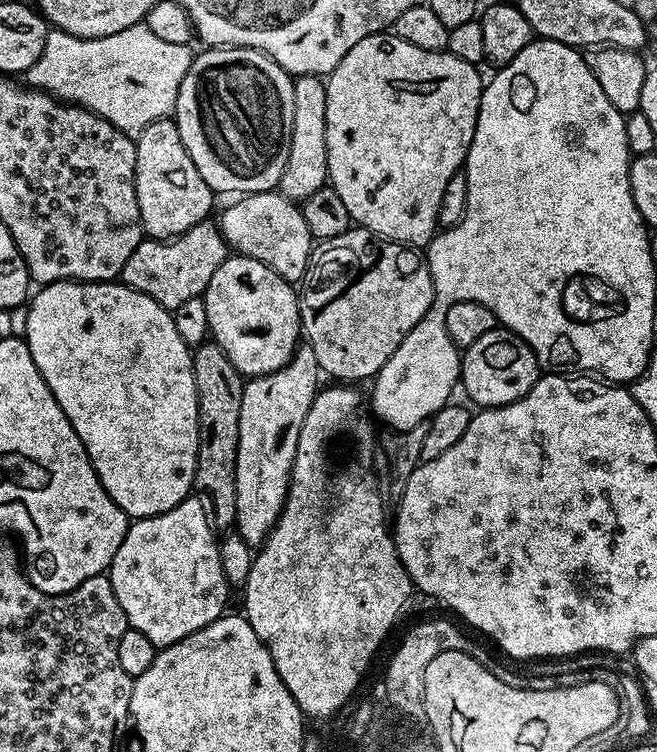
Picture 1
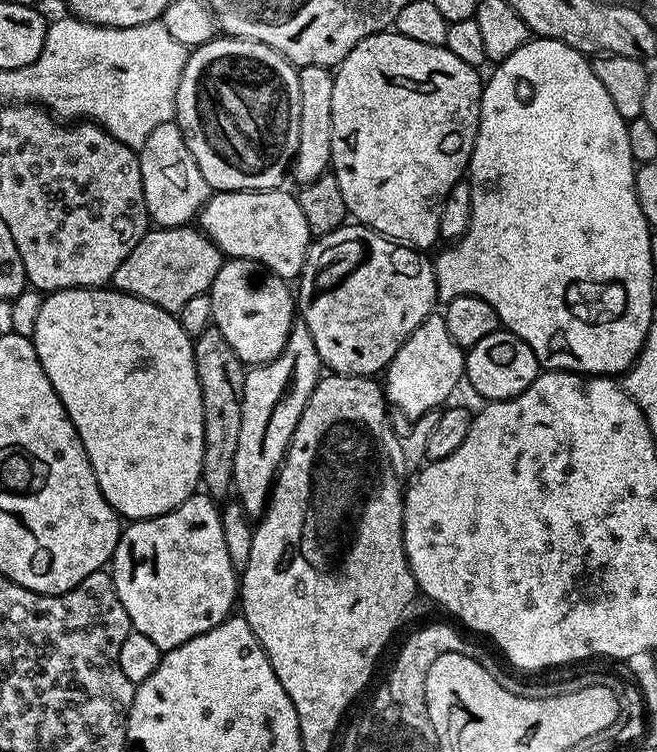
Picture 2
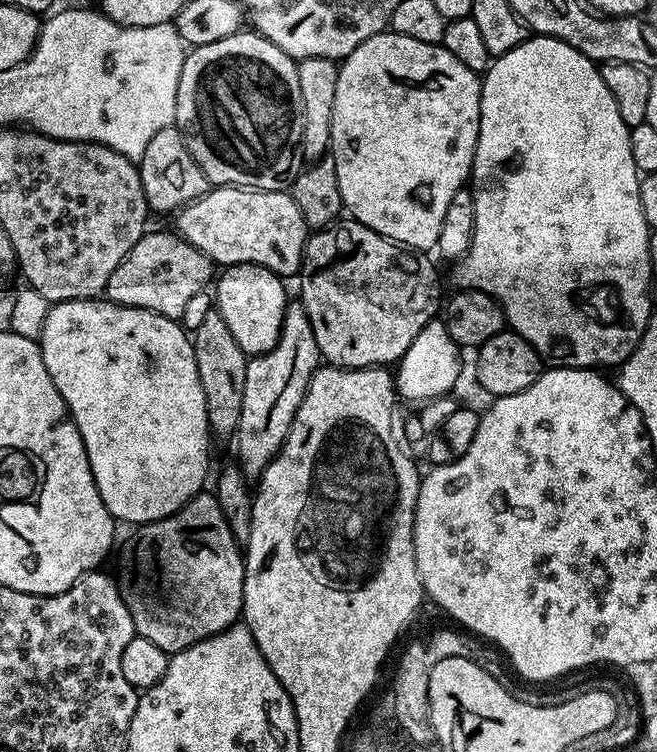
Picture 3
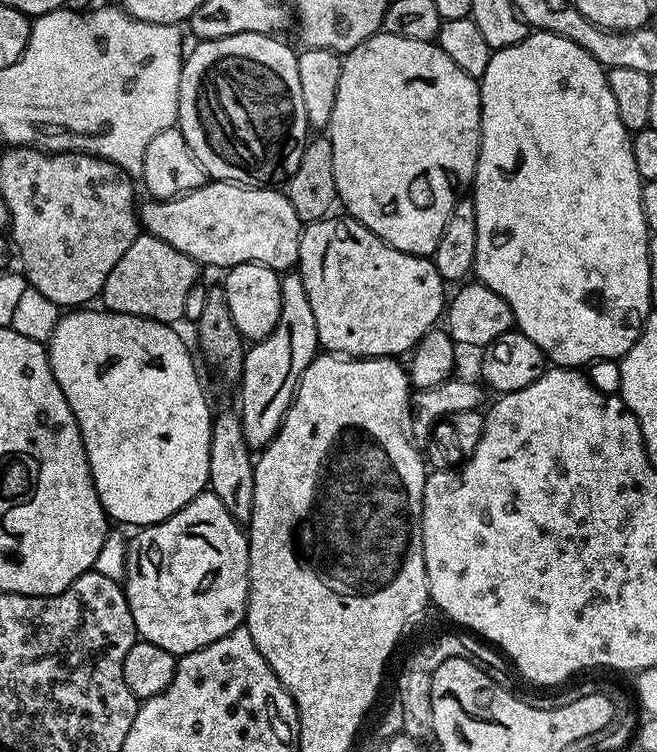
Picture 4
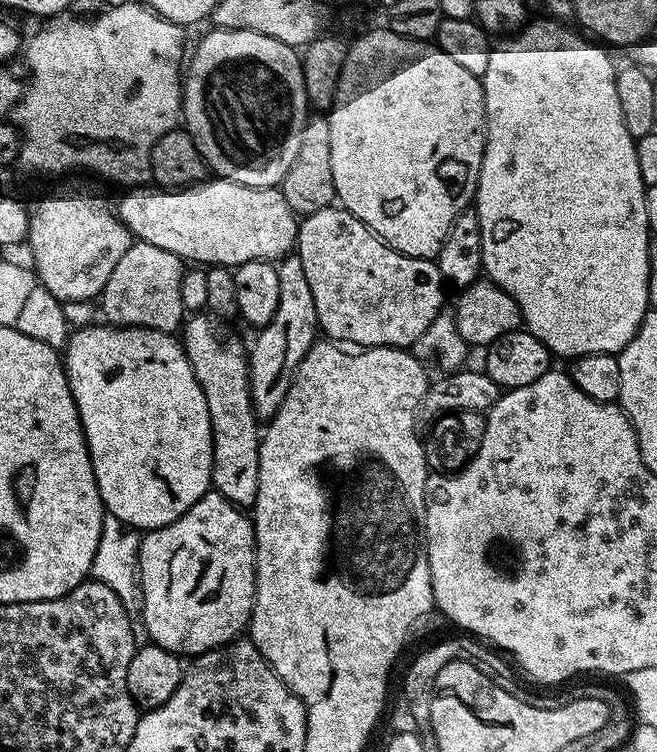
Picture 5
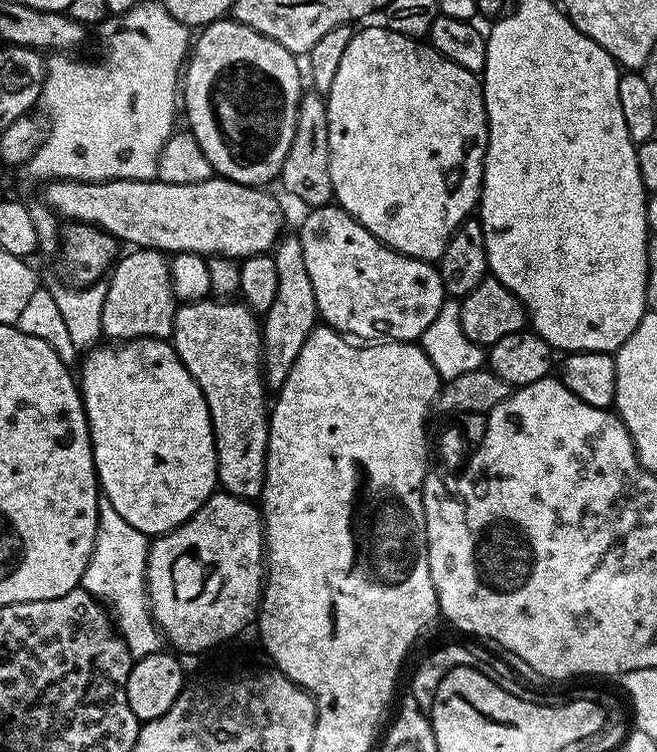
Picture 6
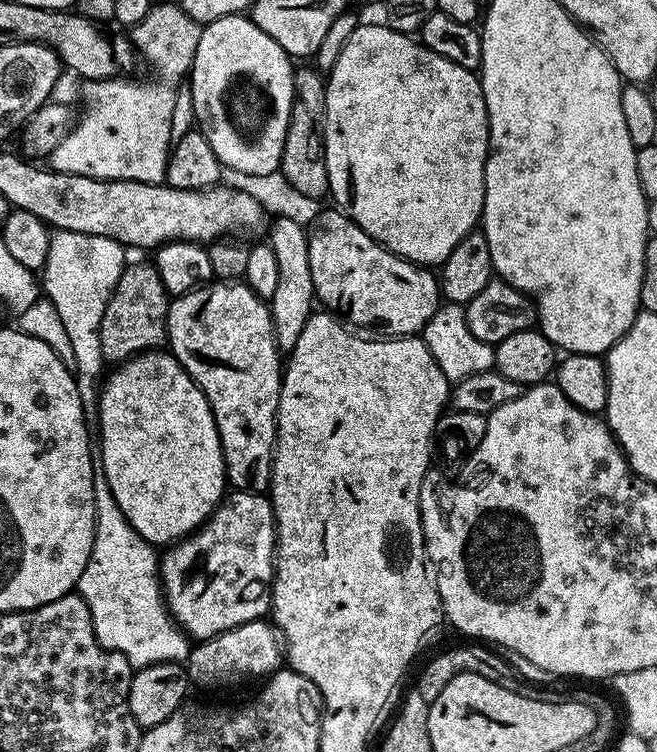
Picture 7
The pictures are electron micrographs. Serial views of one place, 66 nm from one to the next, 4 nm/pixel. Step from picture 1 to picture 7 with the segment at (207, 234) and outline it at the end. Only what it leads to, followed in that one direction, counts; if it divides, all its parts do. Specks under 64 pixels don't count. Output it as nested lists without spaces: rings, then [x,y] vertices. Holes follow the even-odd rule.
[[[129,263],[118,278],[102,315],[100,336],[105,361],[123,362],[139,356],[141,352],[159,349],[168,339],[169,303],[168,291],[162,286],[162,278],[158,278],[155,263]]]

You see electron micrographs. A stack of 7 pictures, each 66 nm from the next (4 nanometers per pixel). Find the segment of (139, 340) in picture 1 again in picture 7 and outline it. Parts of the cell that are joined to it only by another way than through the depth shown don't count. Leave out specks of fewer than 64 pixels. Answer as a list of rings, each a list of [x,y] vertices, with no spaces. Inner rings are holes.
[[[149,350],[141,352],[139,356],[133,356],[132,359],[123,361],[117,368],[120,368],[117,372],[107,373],[106,379],[108,378],[108,381],[105,379],[99,389],[98,433],[100,432],[100,444],[98,440],[98,464],[106,474],[106,482],[110,482],[110,490],[114,494],[122,514],[126,514],[130,526],[134,526],[134,530],[138,530],[138,534],[142,534],[142,538],[146,538],[146,542],[150,542],[153,546],[161,546],[160,544],[168,546],[177,540],[192,535],[225,499],[224,455],[218,438],[218,426],[214,422],[214,414],[210,410],[202,390],[190,378],[188,371],[177,362],[171,351]]]

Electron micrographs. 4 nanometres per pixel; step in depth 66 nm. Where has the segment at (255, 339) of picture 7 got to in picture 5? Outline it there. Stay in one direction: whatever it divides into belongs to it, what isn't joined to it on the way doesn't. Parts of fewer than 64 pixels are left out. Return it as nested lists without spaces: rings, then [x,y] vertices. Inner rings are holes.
[[[208,314],[193,315],[183,325],[182,343],[194,370],[194,378],[198,386],[202,386],[202,394],[210,410],[212,488],[237,508],[248,510],[255,505],[258,498],[258,454],[262,428],[252,405],[248,385],[246,344],[224,324],[227,323]]]

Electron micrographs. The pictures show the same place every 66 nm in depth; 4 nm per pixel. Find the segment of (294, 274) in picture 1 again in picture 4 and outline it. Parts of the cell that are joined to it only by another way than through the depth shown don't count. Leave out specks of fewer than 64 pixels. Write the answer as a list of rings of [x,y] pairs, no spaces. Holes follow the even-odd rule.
[[[206,182],[201,188],[171,200],[148,198],[145,201],[138,208],[141,229],[149,236],[162,238],[162,242],[170,242],[174,250],[182,250],[197,265],[213,264],[227,270],[239,264],[261,264],[277,274],[291,272],[299,265],[302,221],[294,214],[287,195],[275,187]]]

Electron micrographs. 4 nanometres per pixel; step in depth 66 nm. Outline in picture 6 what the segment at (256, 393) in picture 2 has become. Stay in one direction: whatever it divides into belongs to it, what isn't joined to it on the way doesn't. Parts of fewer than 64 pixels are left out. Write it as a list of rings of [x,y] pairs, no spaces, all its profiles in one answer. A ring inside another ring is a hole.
[[[281,235],[271,253],[274,266],[278,266],[278,294],[274,294],[274,306],[262,316],[262,371],[265,385],[272,390],[278,390],[286,382],[286,374],[290,374],[290,366],[294,366],[298,350],[302,350],[306,338],[318,324],[314,282],[310,282],[306,271],[302,242],[299,235],[288,235]]]

